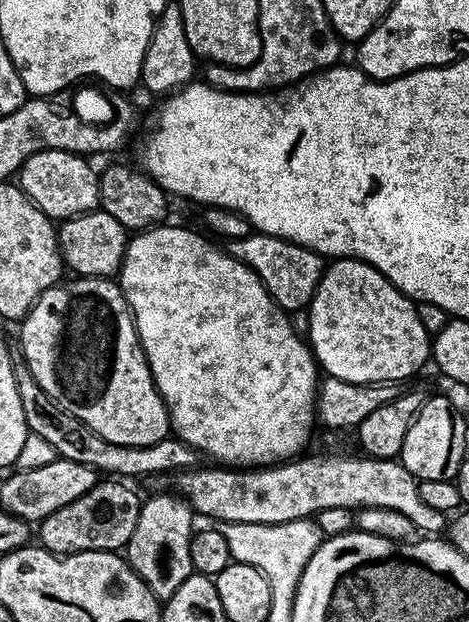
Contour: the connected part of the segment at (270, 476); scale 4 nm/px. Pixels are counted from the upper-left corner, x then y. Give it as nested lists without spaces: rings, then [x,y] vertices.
[[[322,454],[314,458],[297,457],[295,460],[285,460],[279,464],[270,466],[262,466],[259,468],[229,468],[223,464],[212,464],[209,470],[200,470],[201,468],[193,468],[191,470],[181,470],[175,475],[176,486],[175,493],[179,494],[197,515],[205,514],[208,518],[213,518],[216,524],[222,522],[233,522],[234,524],[286,524],[290,520],[298,520],[299,518],[312,518],[317,514],[326,512],[326,508],[346,508],[355,511],[357,508],[369,506],[370,508],[390,508],[390,512],[399,512],[401,516],[407,516],[416,526],[417,531],[423,532],[428,536],[436,536],[445,529],[446,515],[438,512],[438,508],[430,508],[430,504],[426,504],[426,500],[422,500],[422,492],[420,491],[420,482],[406,467],[394,458],[370,458],[367,456],[359,456],[355,458],[352,454]]]

